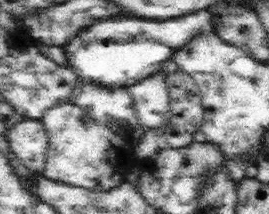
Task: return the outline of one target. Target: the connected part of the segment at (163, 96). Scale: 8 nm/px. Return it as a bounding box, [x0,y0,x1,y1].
[129,70,174,130]

